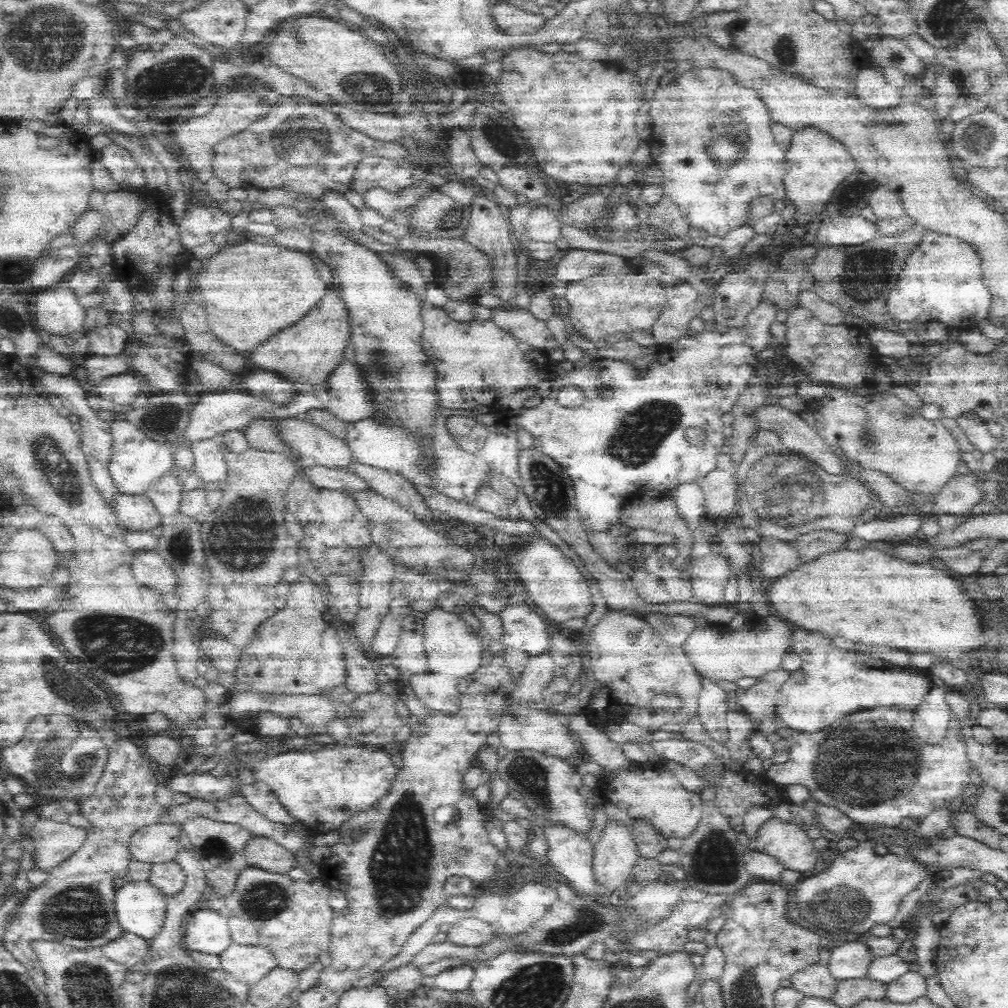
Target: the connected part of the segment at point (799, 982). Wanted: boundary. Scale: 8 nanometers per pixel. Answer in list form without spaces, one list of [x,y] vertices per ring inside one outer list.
[[[827,963],[807,966],[795,972],[790,978],[791,987],[804,997],[828,999],[831,997],[835,984]]]

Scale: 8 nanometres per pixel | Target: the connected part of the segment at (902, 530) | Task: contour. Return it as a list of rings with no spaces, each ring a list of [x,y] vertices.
[[[887,515],[870,522],[856,521],[850,530],[851,536],[864,538],[869,542],[884,540],[884,542],[898,542],[912,538],[919,534],[919,518],[915,515],[902,515],[891,519]]]

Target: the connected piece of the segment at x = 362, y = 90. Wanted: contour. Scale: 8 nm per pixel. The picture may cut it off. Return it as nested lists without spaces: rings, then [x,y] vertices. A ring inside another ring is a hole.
[[[321,14],[292,17],[272,34],[268,42],[270,62],[284,72],[306,80],[309,86],[328,94],[332,102],[347,106],[364,106],[364,111],[392,114],[399,107],[399,94],[403,84],[394,64],[384,56],[384,48],[366,34],[350,30],[344,24],[336,24]]]

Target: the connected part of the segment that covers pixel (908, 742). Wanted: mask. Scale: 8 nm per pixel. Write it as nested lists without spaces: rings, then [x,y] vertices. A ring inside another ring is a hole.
[[[894,707],[858,712],[856,716],[846,716],[820,732],[798,732],[790,740],[788,760],[774,764],[765,775],[776,785],[804,786],[810,793],[810,800],[818,806],[839,810],[849,816],[852,823],[898,826],[902,820],[924,818],[932,809],[949,806],[970,786],[971,764],[961,725],[962,722],[954,718],[940,744],[926,744],[916,738],[913,715],[908,710]]]

